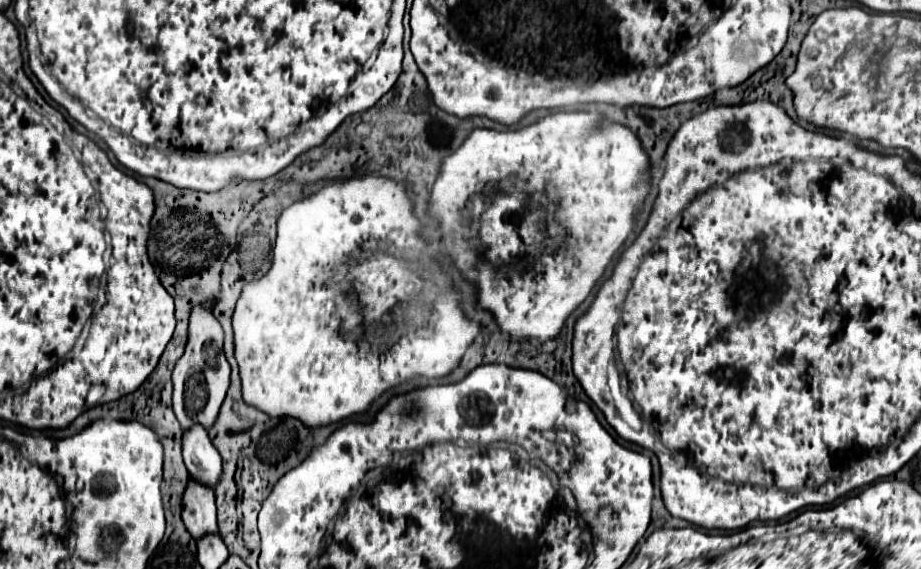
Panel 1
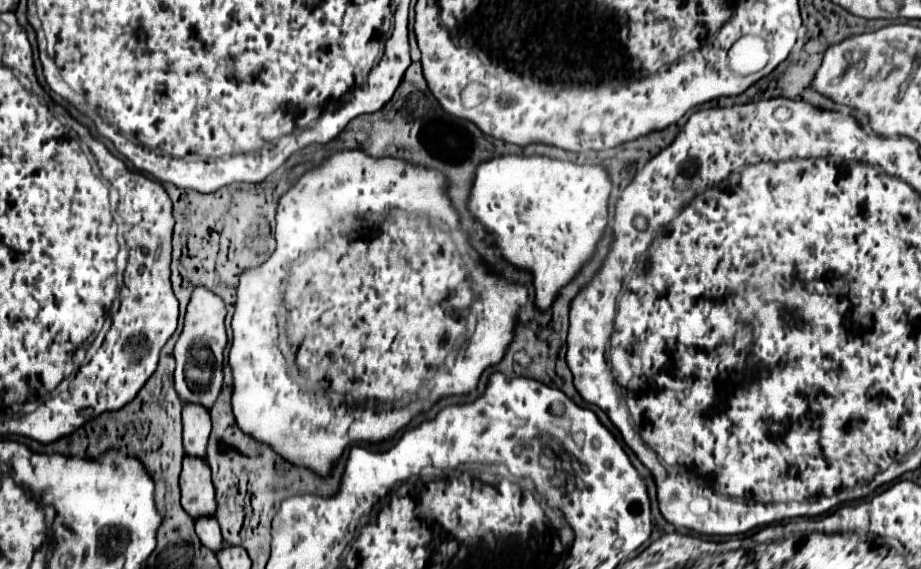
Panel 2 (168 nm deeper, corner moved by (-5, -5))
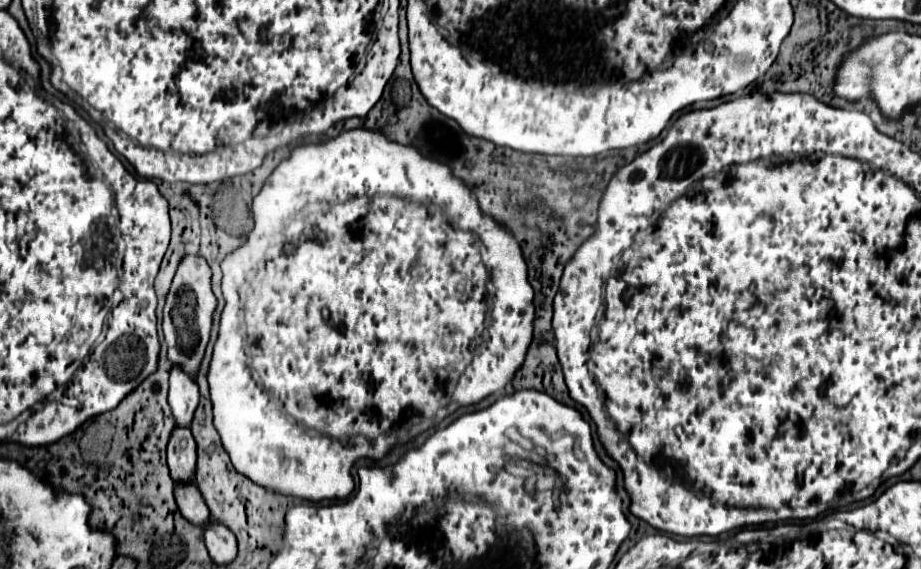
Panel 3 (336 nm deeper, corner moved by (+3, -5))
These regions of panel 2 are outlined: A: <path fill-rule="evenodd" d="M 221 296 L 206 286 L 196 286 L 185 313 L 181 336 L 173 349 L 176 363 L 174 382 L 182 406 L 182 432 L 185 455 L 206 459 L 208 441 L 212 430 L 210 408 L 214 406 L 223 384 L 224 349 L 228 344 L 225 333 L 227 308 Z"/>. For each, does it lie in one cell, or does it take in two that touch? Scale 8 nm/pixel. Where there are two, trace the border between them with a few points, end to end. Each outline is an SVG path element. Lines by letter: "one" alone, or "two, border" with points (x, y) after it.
A: two, border (183, 403), (185, 401), (193, 401), (209, 409)

